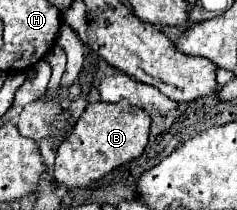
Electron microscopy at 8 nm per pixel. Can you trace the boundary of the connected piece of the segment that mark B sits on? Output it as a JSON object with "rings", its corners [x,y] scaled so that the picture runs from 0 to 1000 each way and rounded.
{"rings":[[[549,486],[371,495],[295,648],[236,714],[236,867],[278,895],[346,895],[473,819],[481,800],[582,752],[624,686],[633,581],[633,543],[608,514],[557,505]]]}

